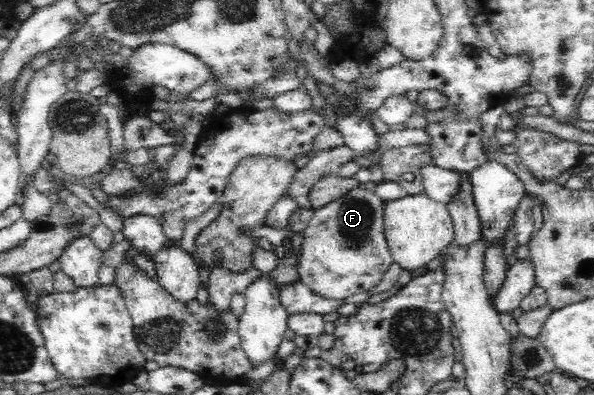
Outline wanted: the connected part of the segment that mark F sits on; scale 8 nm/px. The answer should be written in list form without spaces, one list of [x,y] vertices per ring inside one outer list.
[[[357,187],[340,199],[314,210],[313,218],[303,232],[303,245],[296,263],[298,280],[311,289],[313,294],[325,299],[344,300],[375,287],[382,280],[387,268],[394,263],[384,231],[385,205],[386,202],[375,193]]]

